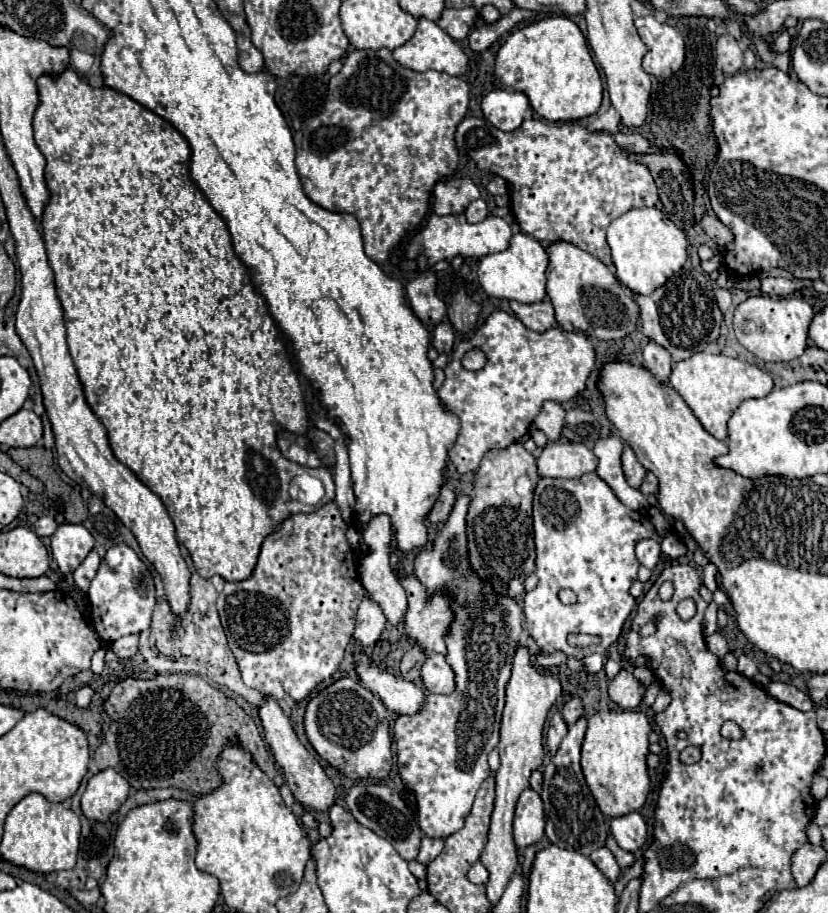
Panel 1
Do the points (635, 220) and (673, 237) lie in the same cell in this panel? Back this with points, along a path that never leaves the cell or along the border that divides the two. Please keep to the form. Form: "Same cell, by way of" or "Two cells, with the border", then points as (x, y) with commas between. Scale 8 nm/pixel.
Same cell, by way of (656, 229)

